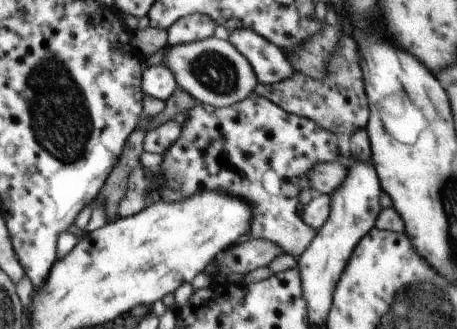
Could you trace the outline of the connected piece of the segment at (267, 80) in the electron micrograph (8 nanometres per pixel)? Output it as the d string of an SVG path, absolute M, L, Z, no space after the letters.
M233 30L228 41L248 59L259 83L274 85L296 72L284 50L253 30Z

